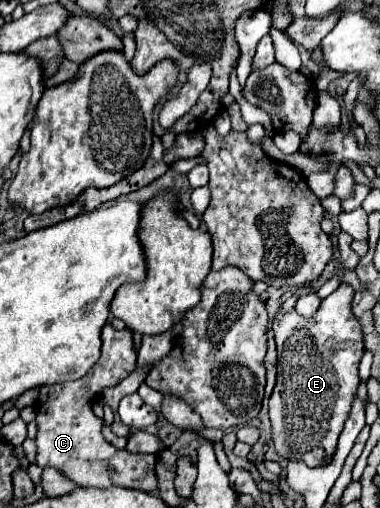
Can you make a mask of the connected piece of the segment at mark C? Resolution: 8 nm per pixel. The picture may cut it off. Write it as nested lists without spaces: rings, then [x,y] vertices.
[[[108,322],[102,328],[102,356],[90,372],[72,382],[60,382],[42,386],[36,402],[36,462],[46,468],[52,466],[70,480],[84,488],[134,488],[142,492],[154,492],[154,468],[156,456],[152,454],[128,454],[114,448],[102,436],[102,422],[92,412],[92,402],[104,388],[120,384],[136,368],[136,350],[130,330],[114,330]]]

